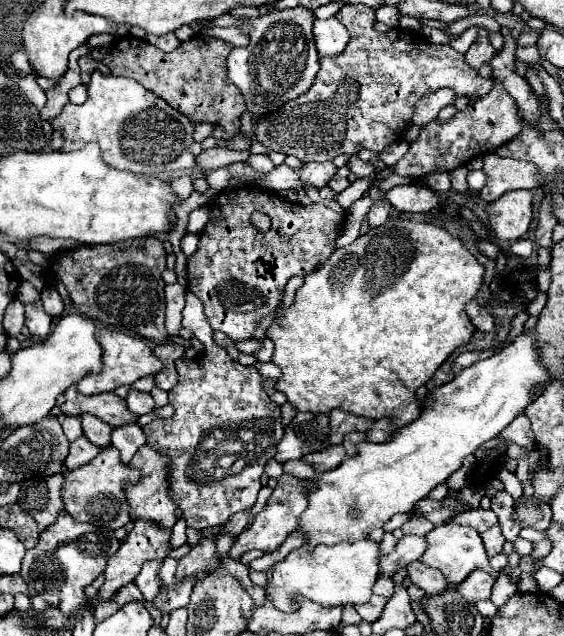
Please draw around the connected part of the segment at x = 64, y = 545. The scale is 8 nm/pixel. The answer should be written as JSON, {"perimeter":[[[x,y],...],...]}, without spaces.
{"perimeter":[[[61,510],[57,520],[43,530],[39,546],[27,550],[19,574],[27,584],[29,596],[39,594],[63,612],[73,612],[87,604],[83,588],[105,570],[107,558],[113,556],[117,548],[119,540],[111,530],[99,530],[93,524],[77,522],[67,510]]]}

